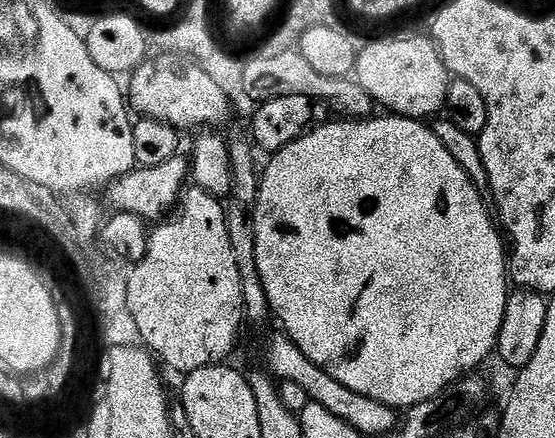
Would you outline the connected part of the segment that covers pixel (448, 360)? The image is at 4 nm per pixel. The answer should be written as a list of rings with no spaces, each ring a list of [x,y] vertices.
[[[385,113],[382,116],[382,119],[370,117],[352,121],[337,121],[341,123],[330,121],[323,124],[322,127],[316,127],[315,130],[309,131],[303,137],[299,137],[282,151],[272,152],[270,159],[273,160],[266,167],[264,164],[263,170],[260,172],[261,192],[255,209],[255,261],[259,265],[259,277],[263,281],[263,289],[267,293],[267,301],[269,302],[272,318],[274,320],[277,318],[281,322],[280,330],[288,335],[293,344],[301,350],[303,357],[315,361],[315,365],[319,365],[319,369],[323,369],[331,377],[335,377],[335,381],[339,381],[339,385],[347,385],[347,389],[351,389],[363,397],[371,397],[371,401],[383,401],[383,405],[394,409],[402,409],[401,407],[412,409],[418,407],[423,401],[438,398],[442,393],[450,390],[457,380],[466,378],[470,373],[476,372],[473,370],[488,355],[492,356],[494,354],[497,338],[499,337],[499,329],[503,325],[503,313],[507,309],[507,301],[511,294],[511,280],[507,270],[507,247],[503,242],[502,232],[499,230],[494,216],[491,211],[491,216],[489,216],[489,211],[485,208],[486,200],[478,193],[471,181],[471,177],[459,167],[459,163],[443,147],[442,141],[439,141],[439,138],[436,137],[432,126],[426,125],[419,119],[407,119],[404,115]]]

